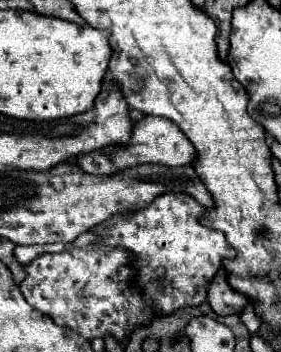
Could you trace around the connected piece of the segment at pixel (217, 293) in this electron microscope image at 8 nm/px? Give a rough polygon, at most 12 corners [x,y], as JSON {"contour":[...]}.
{"contour":[[219,269],[207,303],[217,315],[241,313],[249,299],[233,291]]}

